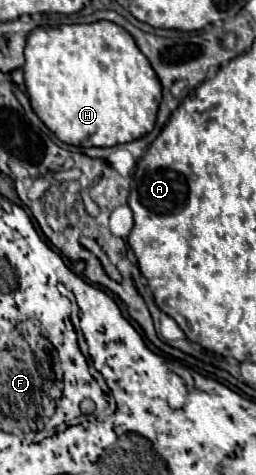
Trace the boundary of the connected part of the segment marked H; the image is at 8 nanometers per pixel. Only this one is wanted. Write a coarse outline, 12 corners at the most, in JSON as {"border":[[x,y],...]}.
{"border":[[122,26],[37,27],[36,116],[72,146],[152,132],[162,86]]}

